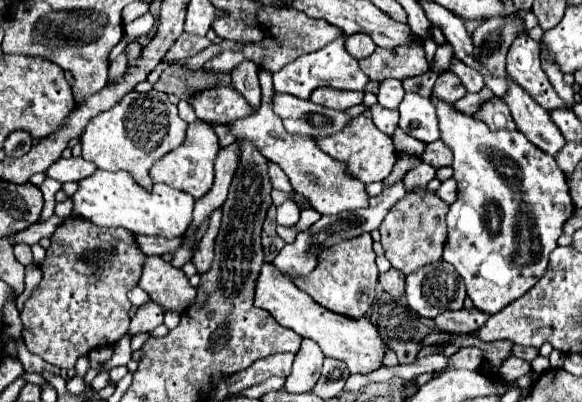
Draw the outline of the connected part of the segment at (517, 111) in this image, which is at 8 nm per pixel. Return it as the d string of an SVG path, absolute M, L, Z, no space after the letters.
M507 77L507 83L509 83L509 89L507 89L507 95L503 95L503 101L511 109L517 129L523 135L527 135L527 139L533 145L537 145L539 149L555 157L555 153L565 145L561 131L551 121L549 113L543 107L539 107L527 95L527 91L523 91L523 87L519 87L511 77Z

